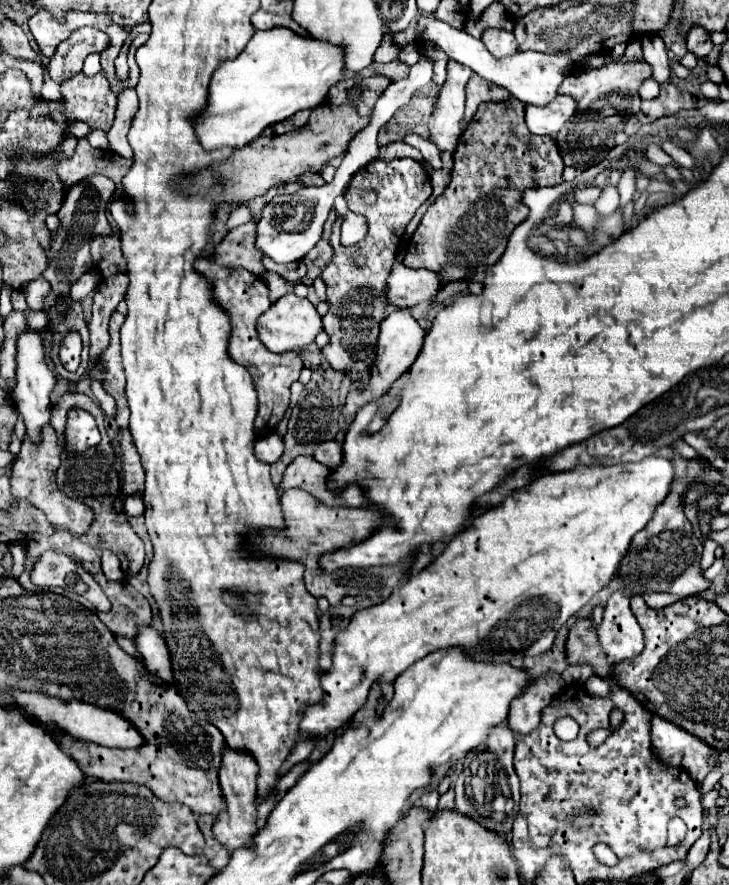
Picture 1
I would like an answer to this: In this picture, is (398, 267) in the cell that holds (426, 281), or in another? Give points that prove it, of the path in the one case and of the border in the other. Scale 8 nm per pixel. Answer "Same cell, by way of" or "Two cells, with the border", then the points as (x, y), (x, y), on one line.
Same cell, by way of (412, 280)

